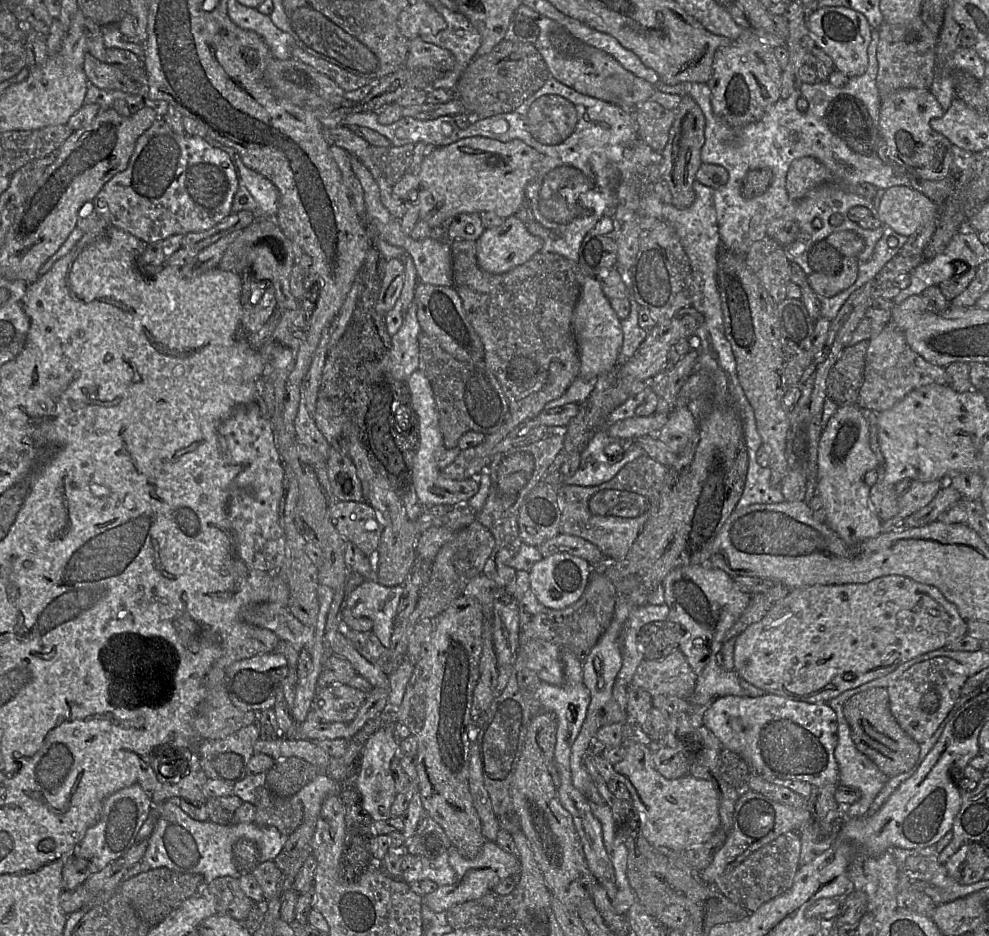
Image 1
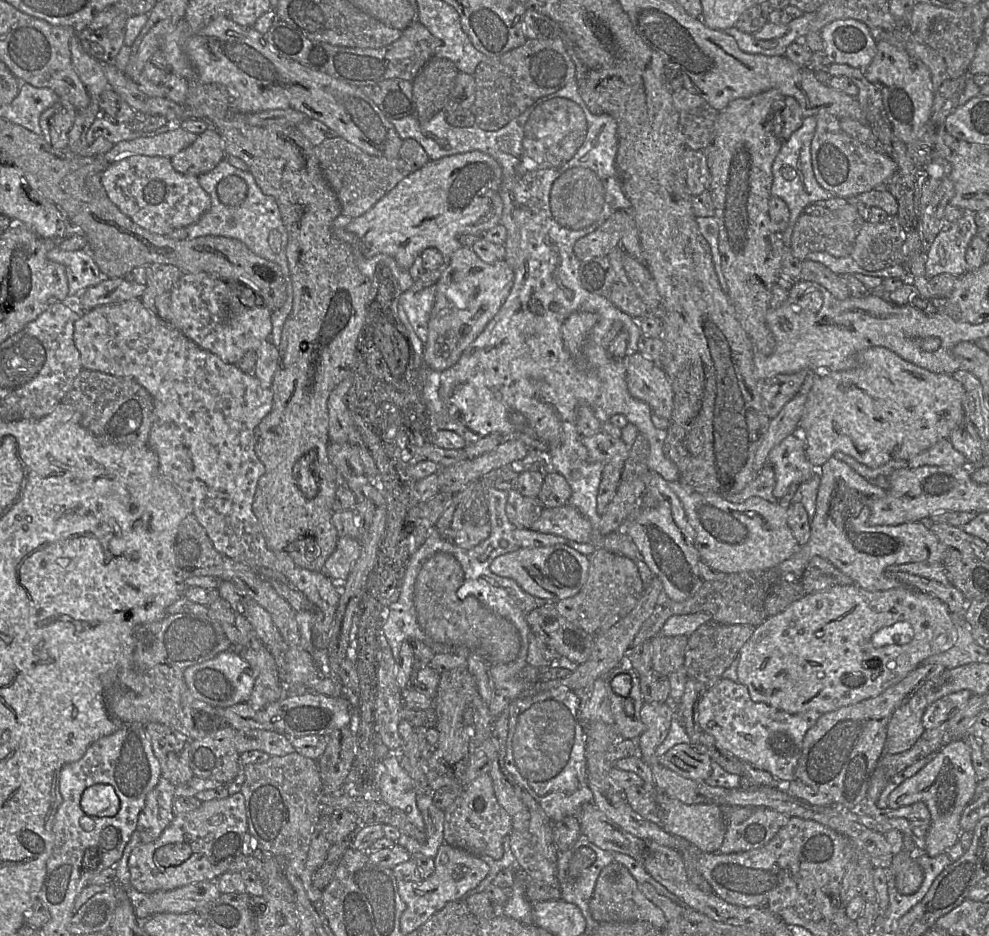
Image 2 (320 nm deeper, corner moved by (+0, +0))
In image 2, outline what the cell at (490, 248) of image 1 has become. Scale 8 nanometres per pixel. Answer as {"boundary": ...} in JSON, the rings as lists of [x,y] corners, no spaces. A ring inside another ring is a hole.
{"boundary":[[[461,246],[453,253],[435,283],[435,302],[423,350],[423,361],[428,369],[443,371],[459,361],[466,348],[500,309],[513,279],[514,272],[504,259],[487,263],[467,246]]]}

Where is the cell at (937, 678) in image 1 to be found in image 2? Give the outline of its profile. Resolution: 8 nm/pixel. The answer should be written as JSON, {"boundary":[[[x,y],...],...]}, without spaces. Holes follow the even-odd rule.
{"boundary":[[[961,690],[932,702],[926,707],[922,717],[924,728],[936,728],[949,720],[968,703],[972,695],[969,690]]]}

